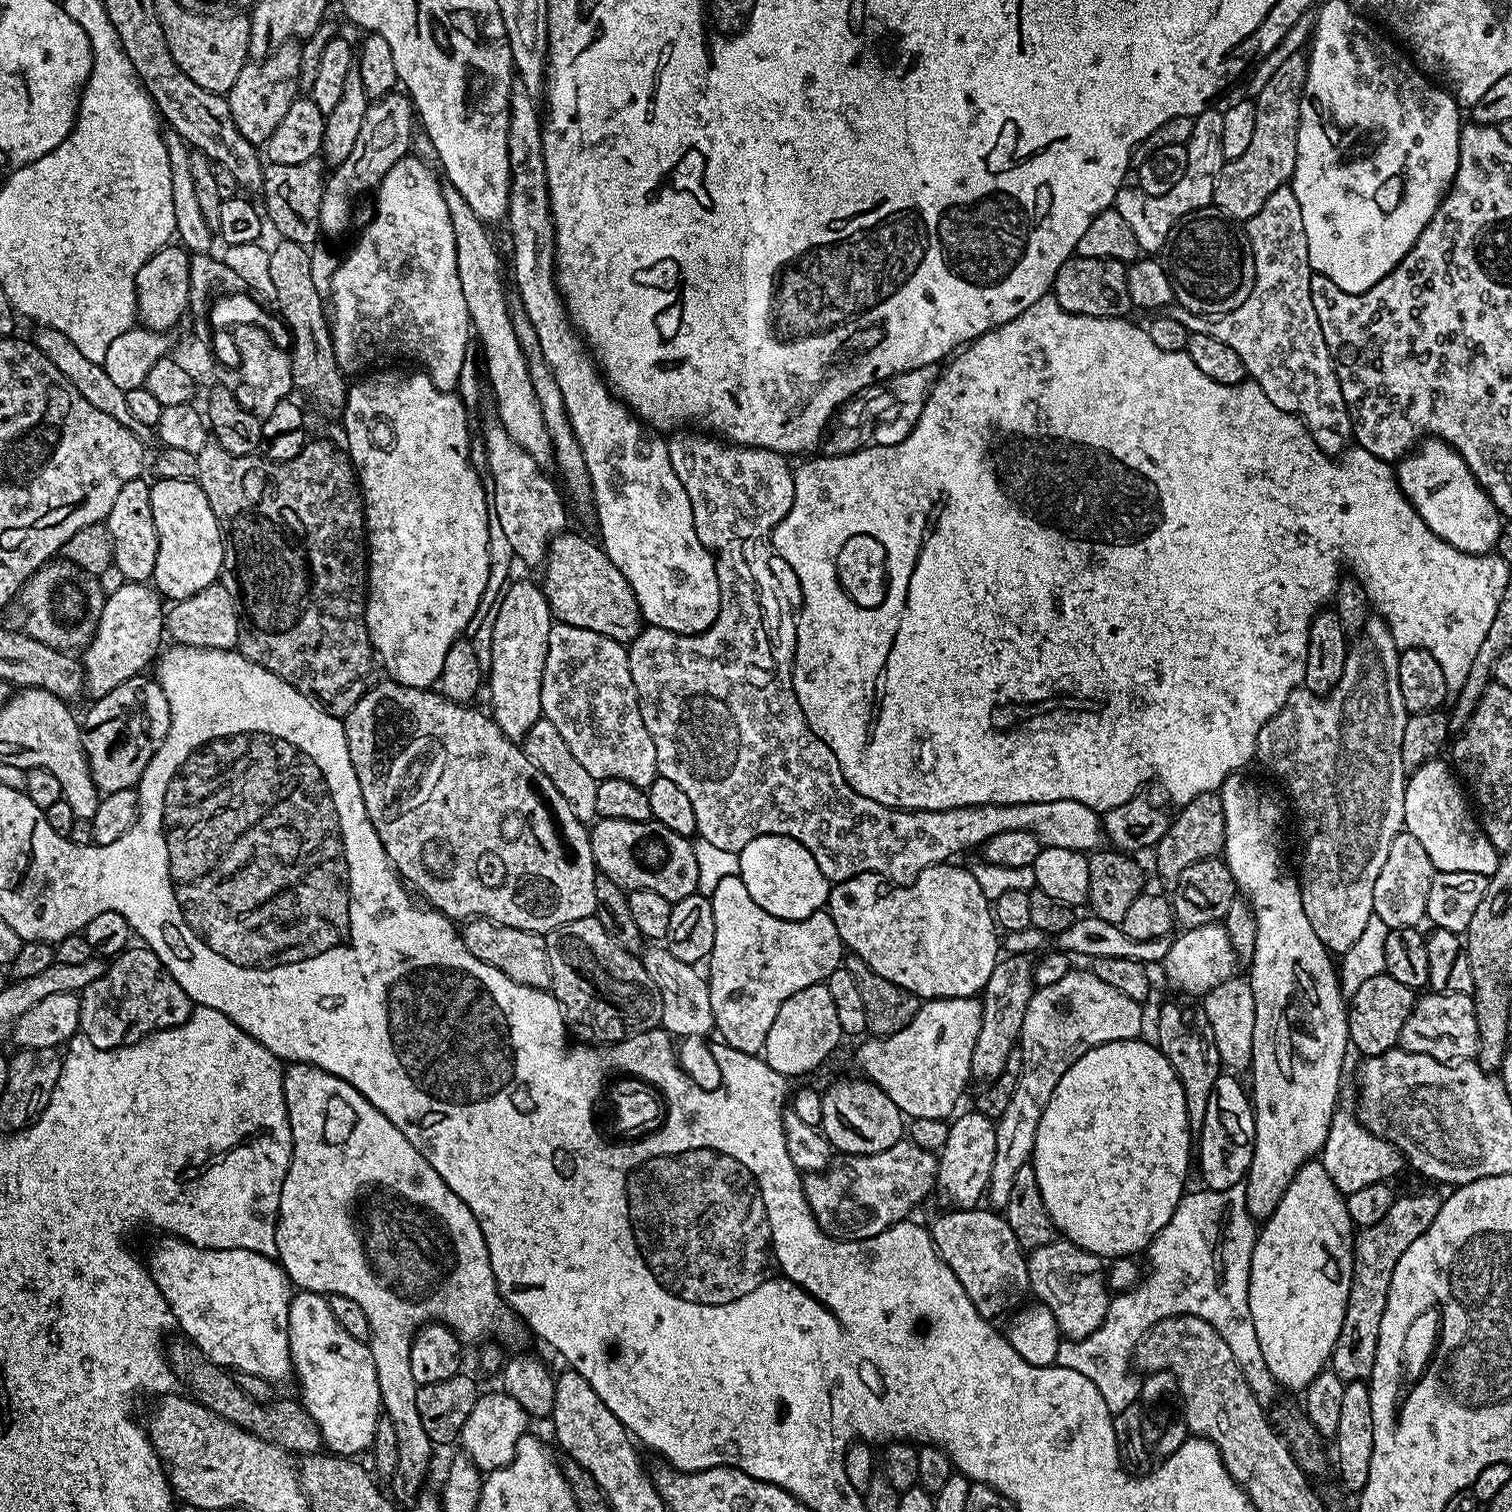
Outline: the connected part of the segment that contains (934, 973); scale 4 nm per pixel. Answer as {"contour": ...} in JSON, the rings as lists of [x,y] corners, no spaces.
{"contour":[[[956,862],[930,866],[905,885],[889,882],[873,872],[833,883],[826,910],[834,918],[834,926],[838,926],[838,934],[851,955],[862,958],[862,962],[866,962],[874,974],[882,974],[886,982],[902,986],[924,1002],[979,997],[1002,956],[1002,940],[990,898],[982,894],[982,886],[978,886],[972,871],[959,868]]]}

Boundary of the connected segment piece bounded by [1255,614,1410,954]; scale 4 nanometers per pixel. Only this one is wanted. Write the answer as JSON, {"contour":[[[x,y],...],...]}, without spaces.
{"contour":[[[1379,614],[1369,615],[1368,620],[1362,629],[1362,635],[1351,641],[1348,657],[1346,658],[1346,670],[1342,670],[1342,678],[1332,687],[1332,691],[1323,695],[1315,696],[1306,687],[1293,688],[1290,698],[1262,726],[1262,730],[1256,736],[1256,755],[1255,759],[1260,760],[1260,764],[1272,776],[1277,776],[1284,783],[1284,788],[1288,791],[1288,796],[1292,799],[1292,804],[1296,807],[1296,812],[1300,815],[1300,824],[1304,827],[1304,832],[1308,835],[1308,845],[1304,848],[1304,865],[1298,868],[1298,879],[1300,881],[1300,893],[1302,894],[1302,910],[1306,910],[1306,918],[1310,918],[1310,926],[1314,926],[1314,934],[1328,947],[1329,953],[1343,954],[1358,942],[1358,937],[1362,930],[1366,930],[1366,922],[1374,915],[1374,882],[1378,882],[1378,874],[1382,874],[1382,866],[1386,862],[1386,854],[1390,854],[1390,842],[1399,832],[1405,831],[1404,826],[1404,799],[1406,798],[1406,769],[1402,762],[1402,730],[1406,730],[1406,722],[1410,713],[1402,702],[1402,686],[1398,682],[1398,666],[1400,665],[1401,649],[1396,647],[1394,634],[1390,626]]]}

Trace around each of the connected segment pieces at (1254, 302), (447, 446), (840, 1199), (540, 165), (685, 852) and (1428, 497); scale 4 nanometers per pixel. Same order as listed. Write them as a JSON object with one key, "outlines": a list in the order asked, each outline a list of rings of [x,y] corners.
{"outlines":[[[[1291,186],[1274,190],[1262,210],[1258,210],[1258,214],[1246,221],[1246,228],[1246,239],[1254,254],[1254,286],[1250,298],[1246,298],[1246,302],[1242,302],[1238,310],[1213,319],[1212,325],[1208,325],[1209,317],[1196,316],[1179,306],[1173,307],[1170,314],[1175,320],[1182,322],[1189,333],[1206,332],[1210,328],[1214,338],[1226,342],[1226,346],[1230,346],[1230,350],[1234,350],[1234,354],[1242,358],[1245,373],[1264,391],[1266,398],[1270,398],[1270,402],[1274,402],[1278,410],[1286,410],[1293,416],[1299,416],[1308,425],[1308,431],[1316,445],[1323,448],[1326,455],[1339,457],[1353,439],[1352,416],[1348,413],[1346,398],[1342,398],[1336,363],[1332,361],[1326,338],[1322,338],[1322,326],[1314,310],[1314,298],[1310,290],[1314,273],[1310,266],[1310,250],[1306,246],[1306,226],[1302,226],[1302,206],[1298,206],[1298,198],[1294,198]]],[[[412,370],[412,371],[416,371],[416,372],[376,372],[376,373],[374,373],[374,374],[373,374],[373,376],[368,376],[368,375],[365,375],[365,376],[364,376],[364,377],[363,377],[363,378],[360,378],[360,379],[364,379],[364,378],[365,378],[365,380],[360,380],[360,381],[358,381],[358,382],[357,382],[357,384],[355,384],[355,383],[353,383],[353,384],[352,384],[352,385],[351,385],[351,387],[349,387],[349,389],[348,389],[348,397],[347,397],[347,398],[346,398],[346,402],[345,402],[345,403],[344,403],[344,411],[343,411],[343,413],[342,413],[342,419],[344,419],[344,440],[345,440],[345,442],[344,442],[344,441],[343,441],[343,443],[344,443],[344,444],[345,444],[345,445],[346,445],[346,451],[347,451],[347,454],[348,454],[348,459],[349,459],[349,460],[351,460],[351,461],[352,461],[352,466],[353,466],[353,468],[355,468],[355,470],[356,470],[356,474],[357,474],[357,477],[358,477],[358,483],[359,483],[359,486],[360,486],[360,490],[361,490],[361,493],[362,493],[362,495],[363,495],[363,498],[364,498],[364,506],[365,506],[365,509],[366,509],[366,547],[367,547],[367,550],[368,550],[368,594],[367,594],[367,597],[366,597],[366,603],[365,603],[365,605],[364,605],[364,617],[365,617],[365,618],[366,618],[366,626],[367,626],[367,627],[368,627],[368,633],[369,633],[369,634],[370,634],[370,642],[371,642],[371,643],[372,643],[372,650],[373,650],[373,653],[375,653],[375,655],[376,655],[376,656],[377,656],[377,657],[378,657],[378,660],[379,660],[379,663],[380,663],[380,660],[381,660],[381,662],[382,662],[382,663],[384,663],[384,668],[385,668],[385,670],[386,670],[386,671],[388,671],[388,673],[387,673],[387,675],[388,675],[388,676],[389,676],[389,677],[391,677],[391,679],[393,679],[393,680],[395,680],[395,681],[396,681],[396,683],[397,683],[397,684],[401,684],[401,685],[402,685],[402,686],[410,686],[410,687],[411,687],[411,688],[432,688],[432,687],[433,687],[433,685],[435,685],[435,684],[436,684],[436,683],[437,683],[437,681],[439,681],[439,678],[440,678],[440,675],[441,675],[441,674],[442,674],[442,662],[446,662],[446,650],[450,650],[450,646],[454,646],[454,642],[455,642],[455,641],[456,641],[456,640],[459,640],[459,639],[461,639],[461,637],[463,637],[463,636],[464,636],[464,635],[465,635],[465,633],[467,633],[467,632],[464,632],[464,631],[466,631],[466,630],[467,630],[467,628],[468,628],[468,623],[470,623],[470,622],[471,622],[471,620],[473,620],[473,621],[475,621],[475,620],[476,620],[476,619],[477,619],[477,615],[476,615],[476,611],[477,611],[477,610],[478,610],[478,608],[479,608],[479,603],[480,603],[480,602],[482,602],[482,596],[483,596],[483,591],[484,591],[484,589],[485,589],[485,588],[486,588],[486,582],[487,582],[487,579],[488,579],[488,577],[489,577],[489,575],[490,575],[490,568],[491,568],[491,566],[490,566],[490,550],[489,550],[489,549],[488,549],[488,528],[487,528],[487,518],[488,518],[488,511],[489,511],[489,509],[490,509],[490,496],[489,496],[489,495],[488,495],[488,494],[487,494],[487,493],[485,493],[485,492],[484,492],[484,488],[483,488],[483,482],[482,482],[482,480],[481,480],[481,477],[482,477],[482,476],[481,476],[481,473],[479,473],[479,472],[476,472],[476,470],[475,470],[475,467],[474,467],[474,465],[472,465],[472,462],[471,462],[471,450],[470,450],[470,448],[469,448],[469,443],[470,443],[470,433],[469,433],[469,434],[468,434],[468,419],[470,419],[470,413],[469,413],[469,412],[468,412],[468,411],[467,411],[467,409],[465,409],[465,408],[464,408],[464,406],[463,406],[463,403],[462,403],[462,402],[461,402],[461,401],[460,401],[460,397],[459,397],[459,396],[457,396],[457,393],[456,393],[456,392],[455,392],[455,391],[450,391],[450,392],[443,392],[443,391],[442,391],[442,390],[440,390],[440,389],[439,389],[439,388],[438,388],[438,386],[434,386],[434,382],[433,382],[433,381],[432,381],[432,377],[431,377],[431,376],[429,376],[429,375],[428,375],[428,373],[427,373],[427,372],[425,372],[425,371],[423,371],[423,370]]],[[[901,1138],[890,1150],[870,1154],[869,1156],[841,1155],[833,1159],[832,1163],[823,1172],[810,1172],[803,1177],[804,1197],[818,1222],[818,1226],[826,1236],[833,1240],[869,1240],[882,1230],[900,1223],[901,1220],[911,1217],[912,1211],[927,1198],[931,1192],[937,1191],[938,1178],[937,1153],[919,1148],[911,1138]]],[[[519,82],[513,83],[512,93],[510,94],[510,106],[508,107],[510,124],[506,134],[506,150],[510,158],[510,198],[508,199],[508,215],[506,217],[508,236],[512,239],[512,276],[510,272],[510,280],[511,283],[512,280],[516,283],[516,288],[520,291],[520,300],[524,303],[521,304],[522,311],[530,318],[530,326],[534,326],[534,334],[538,334],[538,346],[542,350],[544,361],[552,369],[554,378],[558,382],[558,390],[562,390],[562,402],[566,406],[566,414],[570,418],[570,426],[574,430],[574,438],[578,438],[578,446],[582,446],[582,458],[586,458],[586,470],[590,478],[590,500],[591,503],[596,503],[596,518],[600,522],[600,536],[598,535],[598,540],[603,547],[604,553],[608,555],[610,562],[614,562],[614,566],[618,566],[618,570],[622,570],[622,578],[626,578],[626,582],[630,582],[630,590],[634,590],[634,598],[638,598],[640,612],[651,627],[665,628],[671,632],[678,633],[679,636],[695,636],[697,632],[707,630],[720,613],[720,587],[718,586],[718,574],[716,573],[716,557],[708,551],[706,546],[702,546],[702,542],[694,530],[694,514],[690,506],[690,498],[686,494],[682,482],[678,482],[678,474],[674,474],[674,466],[670,466],[667,439],[663,435],[660,435],[661,437],[648,437],[644,433],[645,425],[637,419],[632,409],[619,396],[613,393],[608,381],[604,379],[601,369],[598,367],[588,345],[585,344],[583,336],[573,326],[572,317],[568,314],[568,306],[560,296],[560,292],[556,289],[556,231],[552,221],[548,171],[546,170],[544,151],[542,150],[542,134],[544,133],[542,114],[541,111],[539,113],[536,110],[536,104],[537,101],[534,97],[526,94],[526,86]]],[[[609,816],[597,819],[591,825],[592,857],[601,875],[610,878],[617,886],[633,892],[634,890],[654,890],[662,898],[673,902],[697,895],[698,858],[694,858],[693,841],[682,834],[674,834],[670,826],[662,826],[656,820],[623,820]]],[[[1425,438],[1399,461],[1395,469],[1400,489],[1414,506],[1426,526],[1463,552],[1475,556],[1491,553],[1502,527],[1502,513],[1494,506],[1488,492],[1466,466],[1466,462],[1445,440]]]]}

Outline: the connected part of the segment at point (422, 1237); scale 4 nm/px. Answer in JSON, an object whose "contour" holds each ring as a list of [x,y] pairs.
{"contour":[[[295,1062],[287,1065],[284,1073],[284,1097],[288,1103],[288,1121],[292,1131],[292,1161],[288,1167],[288,1173],[282,1182],[282,1194],[280,1195],[280,1216],[276,1220],[276,1256],[281,1268],[289,1278],[289,1281],[297,1289],[305,1292],[318,1292],[328,1296],[345,1296],[354,1298],[358,1306],[362,1306],[362,1311],[366,1313],[366,1318],[370,1318],[370,1330],[372,1338],[370,1347],[374,1366],[378,1374],[378,1386],[380,1387],[380,1407],[383,1415],[394,1426],[398,1434],[398,1466],[396,1476],[401,1480],[400,1488],[408,1495],[408,1498],[415,1497],[421,1491],[420,1483],[424,1480],[424,1475],[428,1472],[428,1463],[432,1460],[434,1445],[430,1438],[426,1438],[426,1430],[422,1430],[422,1422],[418,1418],[418,1406],[416,1405],[416,1390],[418,1385],[414,1382],[414,1374],[410,1374],[410,1346],[412,1337],[424,1327],[425,1324],[439,1322],[452,1329],[452,1333],[465,1345],[476,1344],[495,1338],[501,1345],[512,1344],[520,1335],[525,1335],[526,1328],[519,1316],[505,1304],[500,1296],[500,1291],[494,1278],[494,1270],[490,1268],[490,1258],[486,1250],[486,1238],[482,1238],[482,1226],[470,1214],[470,1206],[442,1182],[438,1170],[426,1162],[426,1158],[418,1151],[413,1144],[382,1114],[371,1102],[362,1095],[350,1082],[338,1078],[321,1068],[315,1068],[313,1064],[298,1064]]]}

